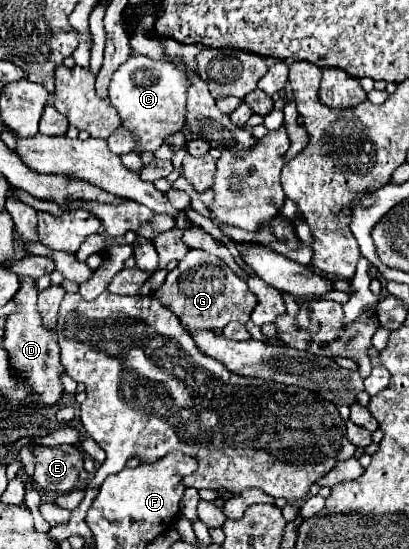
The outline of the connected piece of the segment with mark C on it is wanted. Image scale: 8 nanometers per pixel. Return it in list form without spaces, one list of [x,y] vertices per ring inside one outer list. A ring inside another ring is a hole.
[[[130,56],[112,76],[110,82],[110,102],[122,118],[122,126],[136,132],[138,154],[144,150],[158,150],[168,134],[180,132],[184,128],[184,108],[186,108],[186,88],[188,78],[176,66],[164,60],[152,60],[144,56]]]

